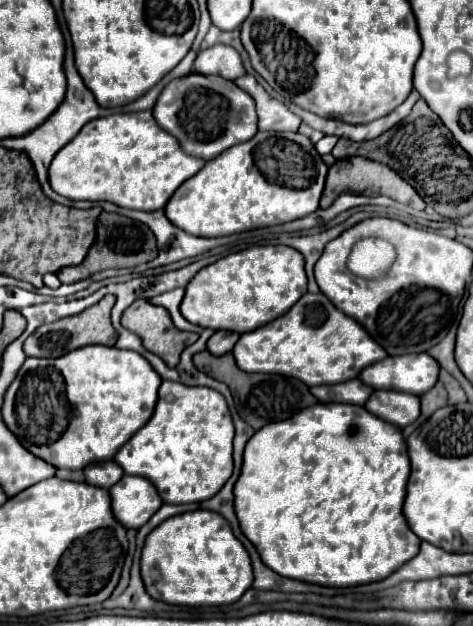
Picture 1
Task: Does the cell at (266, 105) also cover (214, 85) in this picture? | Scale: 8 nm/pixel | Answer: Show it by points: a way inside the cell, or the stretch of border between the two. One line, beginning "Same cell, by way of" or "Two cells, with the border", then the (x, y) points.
Two cells, with the border (235, 81), (255, 101), (256, 113), (258, 116), (258, 131)

